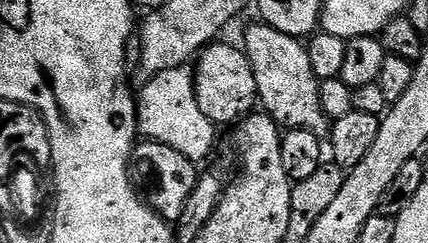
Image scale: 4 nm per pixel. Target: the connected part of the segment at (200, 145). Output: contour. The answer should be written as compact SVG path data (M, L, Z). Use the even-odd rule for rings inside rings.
M188 66L167 69L144 84L145 87L136 96L137 129L146 140L171 145L183 157L200 164L213 151L213 142L217 139L218 128L199 109L195 97L193 71Z

